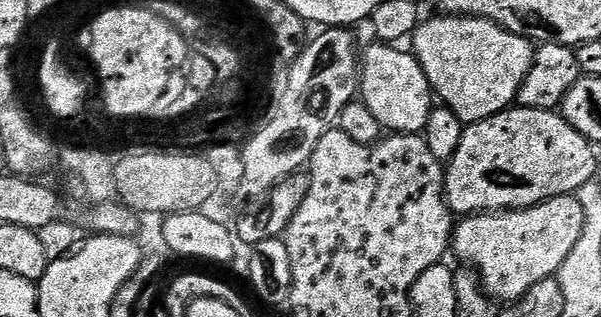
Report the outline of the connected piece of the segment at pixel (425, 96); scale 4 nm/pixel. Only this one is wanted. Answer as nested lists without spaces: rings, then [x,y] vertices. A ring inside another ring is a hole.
[[[373,44],[365,47],[360,58],[360,98],[372,116],[380,120],[383,131],[396,134],[422,134],[428,116],[435,109],[436,98],[428,84],[428,76],[420,68],[413,53],[406,54],[394,44]]]

